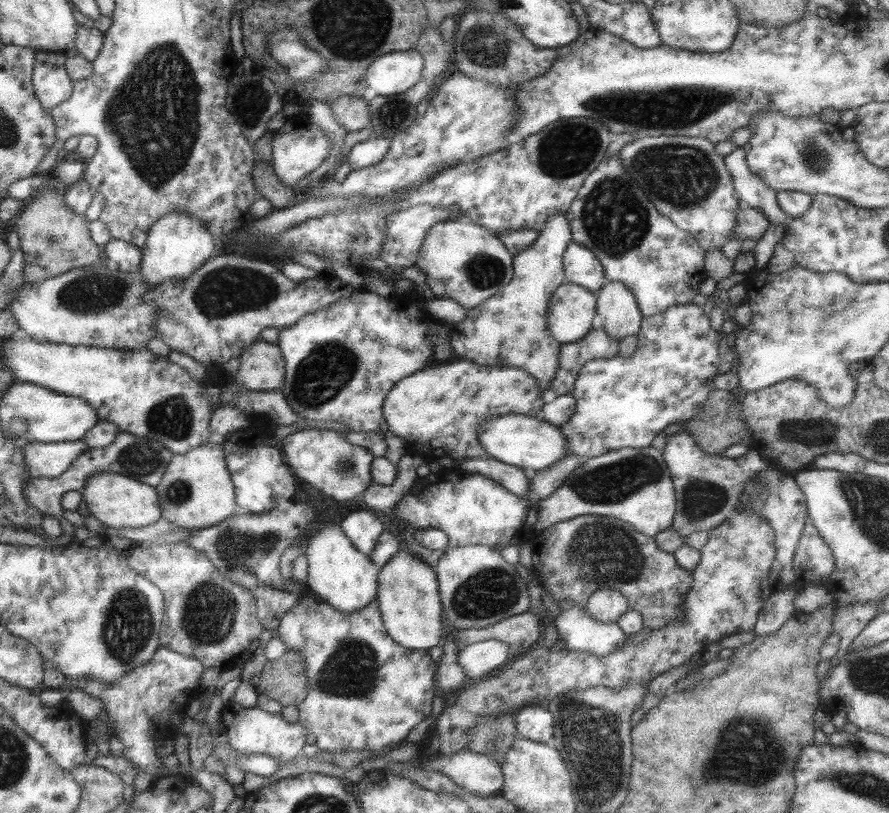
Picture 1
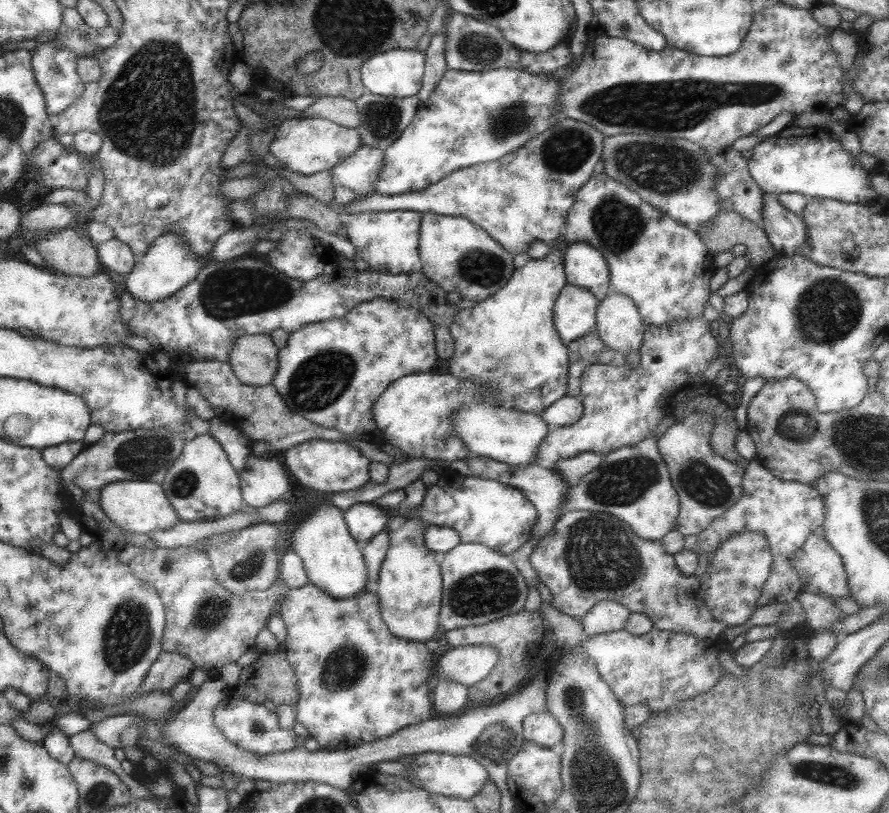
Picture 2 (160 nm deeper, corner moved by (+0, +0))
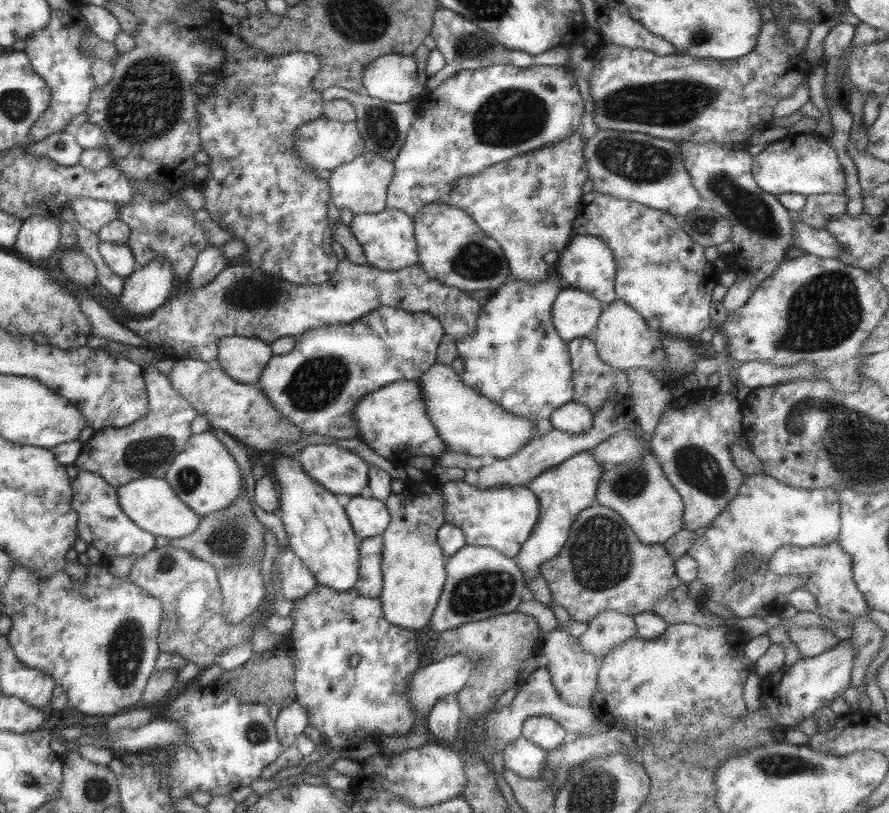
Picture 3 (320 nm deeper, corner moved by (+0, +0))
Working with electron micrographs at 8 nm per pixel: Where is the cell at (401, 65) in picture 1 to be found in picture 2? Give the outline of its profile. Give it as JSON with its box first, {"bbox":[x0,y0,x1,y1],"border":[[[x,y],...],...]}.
{"bbox":[358,49,424,98],"border":[[[391,49],[364,60],[358,68],[359,81],[365,92],[391,98],[413,96],[419,90],[424,71],[424,54],[416,49]]]}

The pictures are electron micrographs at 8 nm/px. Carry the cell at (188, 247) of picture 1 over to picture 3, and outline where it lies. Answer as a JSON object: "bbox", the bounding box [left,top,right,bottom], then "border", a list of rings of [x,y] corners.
{"bbox":[116,258,173,316],"border":[[[154,258],[147,265],[135,268],[134,272],[124,279],[124,284],[116,298],[122,312],[130,316],[148,314],[167,301],[167,296],[173,286],[173,271],[169,263],[162,258]]]}

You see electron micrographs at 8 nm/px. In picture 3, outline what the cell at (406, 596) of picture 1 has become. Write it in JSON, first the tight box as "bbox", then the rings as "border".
{"bbox":[378,479,446,631],"border":[[[408,479],[404,489],[395,494],[390,494],[384,505],[388,510],[390,519],[380,535],[382,547],[380,550],[380,571],[382,574],[382,589],[378,596],[381,602],[383,618],[399,628],[410,631],[427,630],[427,624],[438,596],[441,594],[445,580],[446,556],[436,541],[437,529],[444,523],[444,498],[434,489],[427,489],[424,483]]]}

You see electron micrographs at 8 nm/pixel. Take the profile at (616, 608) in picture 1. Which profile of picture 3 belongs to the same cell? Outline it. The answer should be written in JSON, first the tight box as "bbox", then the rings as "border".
{"bbox":[576,610,636,667],"border":[[[604,610],[596,614],[587,624],[576,640],[583,652],[595,657],[597,667],[608,652],[636,636],[632,616],[613,610]]]}

